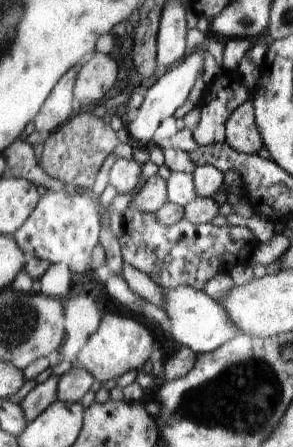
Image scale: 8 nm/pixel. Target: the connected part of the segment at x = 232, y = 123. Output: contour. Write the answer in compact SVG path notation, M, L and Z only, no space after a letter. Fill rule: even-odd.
M244 102L226 124L226 142L237 151L253 155L262 148L263 136L258 132L253 102Z

